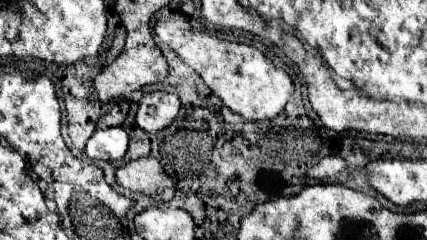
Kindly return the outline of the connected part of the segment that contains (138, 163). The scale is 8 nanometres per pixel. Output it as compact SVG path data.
M141 157L119 167L117 183L125 189L149 195L157 203L169 203L175 195L175 183L155 157Z

